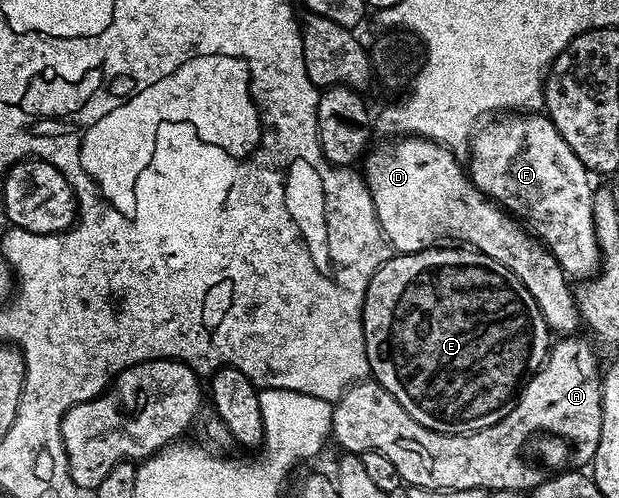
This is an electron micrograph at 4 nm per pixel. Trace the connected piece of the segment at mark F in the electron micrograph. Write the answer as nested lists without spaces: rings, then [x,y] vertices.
[[[502,113],[483,122],[468,144],[469,159],[468,174],[475,187],[541,239],[567,276],[589,277],[599,270],[600,256],[592,217],[596,187],[590,184],[591,172],[587,171],[580,157],[568,149],[568,141],[560,137],[556,125],[552,125],[545,114]]]

